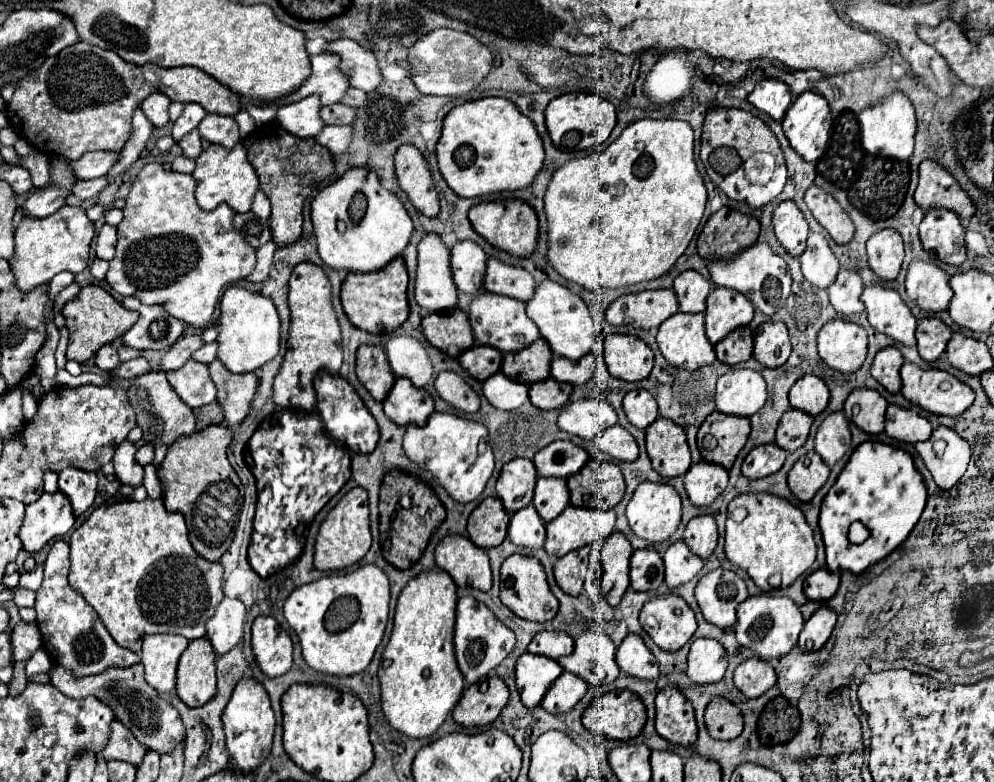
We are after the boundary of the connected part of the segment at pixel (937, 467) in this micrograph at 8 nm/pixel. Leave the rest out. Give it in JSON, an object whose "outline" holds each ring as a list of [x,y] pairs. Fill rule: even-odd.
{"outline":[[[939,425],[937,429],[933,429],[931,439],[915,443],[915,449],[941,489],[951,489],[963,477],[971,457],[969,443],[959,433],[955,433],[945,425]],[[935,439],[943,439],[947,443],[943,455],[935,453],[933,449]]]}

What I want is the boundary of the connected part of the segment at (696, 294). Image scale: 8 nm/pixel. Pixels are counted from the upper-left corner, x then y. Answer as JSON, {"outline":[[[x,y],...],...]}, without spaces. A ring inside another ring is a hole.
{"outline":[[[683,271],[675,279],[675,293],[679,297],[679,311],[705,313],[705,301],[711,291],[711,283],[697,271]]]}

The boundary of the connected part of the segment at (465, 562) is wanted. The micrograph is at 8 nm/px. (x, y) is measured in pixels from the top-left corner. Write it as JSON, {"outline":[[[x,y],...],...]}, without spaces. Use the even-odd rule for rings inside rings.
{"outline":[[[445,535],[435,549],[437,567],[445,569],[453,581],[463,587],[471,585],[481,591],[491,589],[491,565],[485,549],[473,545],[465,535]]]}

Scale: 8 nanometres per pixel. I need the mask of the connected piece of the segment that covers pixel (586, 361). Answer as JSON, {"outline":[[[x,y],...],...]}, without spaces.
{"outline":[[[585,353],[585,357],[573,361],[567,357],[555,357],[551,361],[551,377],[557,381],[565,381],[571,385],[583,385],[593,377],[595,357],[593,353]]]}

